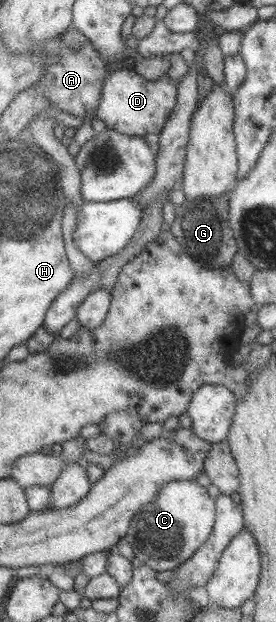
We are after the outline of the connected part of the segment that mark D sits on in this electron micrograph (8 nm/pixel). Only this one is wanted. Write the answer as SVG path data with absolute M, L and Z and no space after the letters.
M126 66L111 72L102 85L101 97L95 117L108 129L135 137L160 135L177 103L178 85L168 75L156 80L140 76L134 68Z

